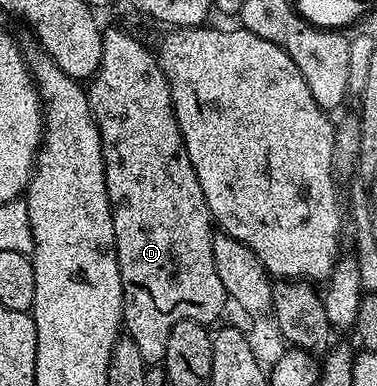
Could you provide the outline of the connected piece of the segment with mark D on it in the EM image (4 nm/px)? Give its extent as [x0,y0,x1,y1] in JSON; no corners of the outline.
[86,30,229,364]

